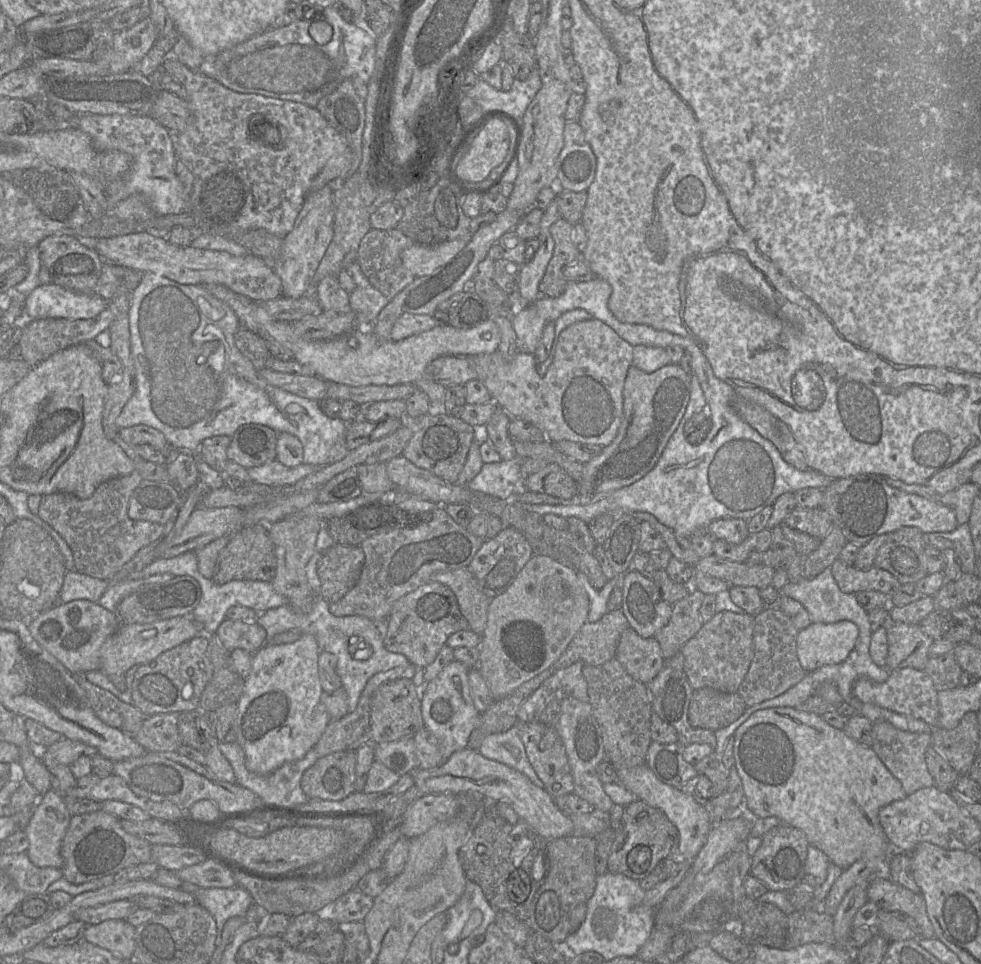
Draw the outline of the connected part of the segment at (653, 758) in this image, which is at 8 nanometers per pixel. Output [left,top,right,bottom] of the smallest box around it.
[646,743,698,789]

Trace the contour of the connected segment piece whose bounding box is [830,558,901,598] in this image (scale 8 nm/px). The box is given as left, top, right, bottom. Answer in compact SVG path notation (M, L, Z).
M837 558L830 568L843 593L856 594L860 591L874 590L890 598L901 586L901 583L890 572L875 566L858 569Z

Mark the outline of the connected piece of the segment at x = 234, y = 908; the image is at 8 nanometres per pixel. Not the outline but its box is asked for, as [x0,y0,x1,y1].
[194,887,254,946]

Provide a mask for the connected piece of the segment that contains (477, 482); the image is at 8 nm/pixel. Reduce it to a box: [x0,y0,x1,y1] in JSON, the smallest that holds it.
[466,459,523,500]

